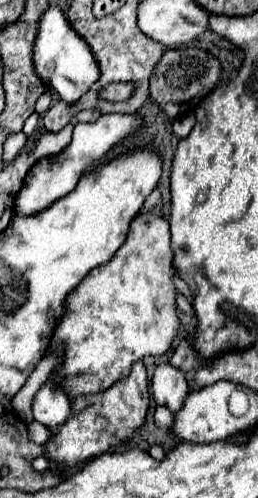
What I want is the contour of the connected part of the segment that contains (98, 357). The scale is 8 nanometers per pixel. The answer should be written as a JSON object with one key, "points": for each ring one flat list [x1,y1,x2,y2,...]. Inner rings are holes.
{"points":[[155,212,137,214,131,222,127,240,117,250,117,254,103,266,97,266,89,276,69,294,65,300,65,314,61,316,51,342,49,352,57,352,63,346,63,362,53,368,59,378,59,388,75,398,77,394,97,394,109,388,113,382,125,378,135,360,145,356,161,356,169,350,177,328,177,306,175,306,175,284,171,278,173,250,169,246,169,222]]}

